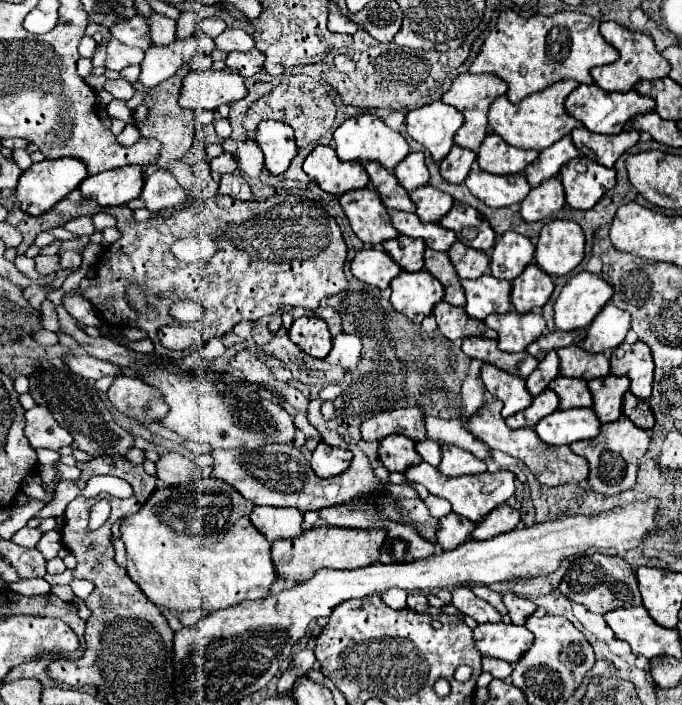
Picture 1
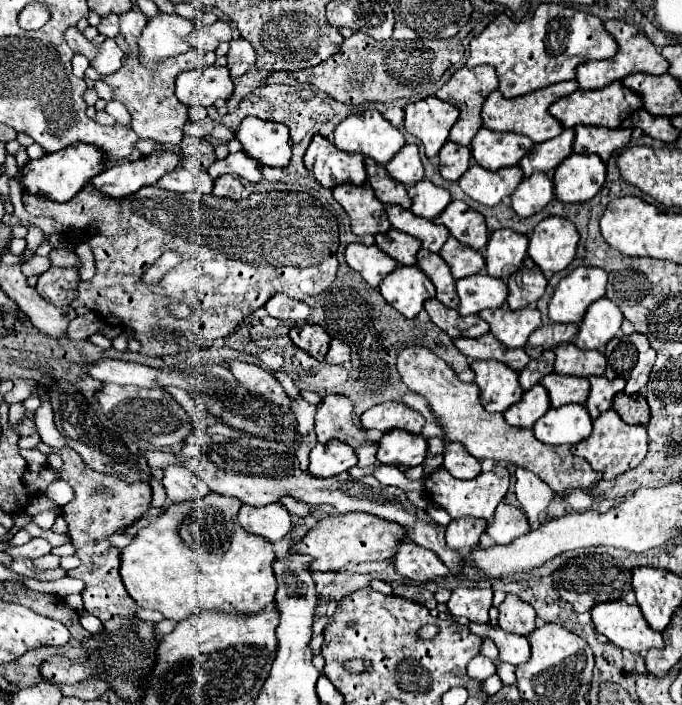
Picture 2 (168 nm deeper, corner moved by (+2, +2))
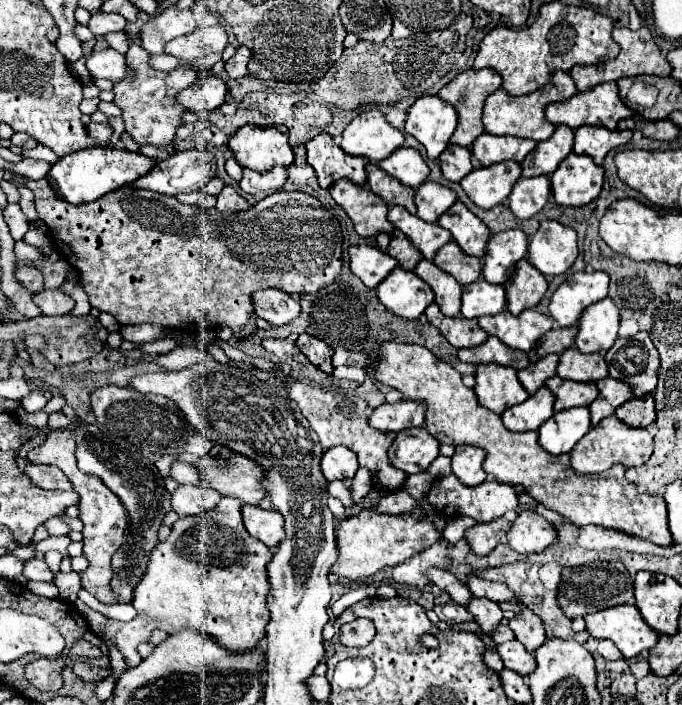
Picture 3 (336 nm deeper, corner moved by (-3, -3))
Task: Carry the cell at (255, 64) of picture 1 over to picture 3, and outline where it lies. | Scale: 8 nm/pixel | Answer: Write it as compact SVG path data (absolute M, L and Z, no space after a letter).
M238 46L236 54L226 62L228 76L230 78L242 78L242 76L246 76L248 74L248 68L246 68L248 60L250 60L250 50L246 46Z

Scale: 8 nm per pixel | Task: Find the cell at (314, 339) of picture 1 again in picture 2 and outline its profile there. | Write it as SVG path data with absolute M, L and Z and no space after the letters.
M309 323L295 325L289 331L289 337L297 347L301 347L305 353L309 353L315 359L325 357L327 349L329 349L329 341L331 341L331 337L327 335L327 331L323 327L309 325Z

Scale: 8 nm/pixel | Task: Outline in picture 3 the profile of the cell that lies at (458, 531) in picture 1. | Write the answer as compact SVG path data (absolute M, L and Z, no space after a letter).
M498 518L494 522L486 522L486 524L476 524L472 528L466 530L464 538L470 544L470 550L478 556L486 556L490 554L496 544L500 542L500 538L508 532L510 522L506 518Z

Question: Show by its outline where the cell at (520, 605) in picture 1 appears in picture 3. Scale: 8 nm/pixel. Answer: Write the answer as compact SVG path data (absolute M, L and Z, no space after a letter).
M526 606L510 620L508 626L512 628L516 640L520 640L532 654L546 642L544 622L540 622L540 618L532 614L532 610L528 610Z

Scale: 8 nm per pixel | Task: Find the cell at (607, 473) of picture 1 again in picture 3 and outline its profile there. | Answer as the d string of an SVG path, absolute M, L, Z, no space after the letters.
M608 416L600 420L598 426L594 426L584 440L578 442L578 446L570 452L570 464L578 474L600 474L614 464L622 464L626 468L642 466L648 462L652 454L652 436L646 428L630 428L624 422L620 422L616 416Z

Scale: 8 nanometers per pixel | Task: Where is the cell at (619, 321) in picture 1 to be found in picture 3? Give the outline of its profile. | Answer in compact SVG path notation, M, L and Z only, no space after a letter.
M604 298L588 306L578 324L576 348L582 354L608 352L618 336L618 324L620 324L620 312L616 310L612 298Z

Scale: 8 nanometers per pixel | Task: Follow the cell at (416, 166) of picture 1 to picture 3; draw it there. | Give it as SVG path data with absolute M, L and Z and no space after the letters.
M406 146L398 148L386 160L378 162L378 166L386 170L392 178L404 182L404 186L412 186L412 188L418 188L420 184L424 184L430 174L430 168L420 156L420 152Z

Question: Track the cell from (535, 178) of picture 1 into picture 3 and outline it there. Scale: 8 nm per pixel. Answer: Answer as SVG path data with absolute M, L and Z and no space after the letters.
M558 126L554 136L538 142L536 150L532 150L522 162L522 176L552 176L558 164L572 152L574 146L574 130L568 126Z

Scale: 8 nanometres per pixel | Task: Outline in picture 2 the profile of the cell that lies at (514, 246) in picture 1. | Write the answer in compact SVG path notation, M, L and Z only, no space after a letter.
M497 229L485 247L485 267L491 277L507 281L519 269L527 253L527 237L513 229Z

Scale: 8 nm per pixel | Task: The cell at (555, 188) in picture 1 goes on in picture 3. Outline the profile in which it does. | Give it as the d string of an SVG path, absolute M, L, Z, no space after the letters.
M546 176L520 178L514 184L512 194L508 196L510 210L520 220L532 218L546 206L550 194L552 194L552 188L550 188L550 180Z

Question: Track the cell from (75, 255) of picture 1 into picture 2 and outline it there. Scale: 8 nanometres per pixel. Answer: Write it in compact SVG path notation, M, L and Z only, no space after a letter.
M51 267L35 285L37 293L55 307L69 305L77 297L79 275L75 267Z

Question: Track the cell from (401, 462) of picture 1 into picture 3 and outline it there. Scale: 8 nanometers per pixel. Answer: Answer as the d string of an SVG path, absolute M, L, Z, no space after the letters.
M408 428L398 432L394 444L388 450L392 466L406 474L424 472L430 462L438 456L438 442L424 428Z

